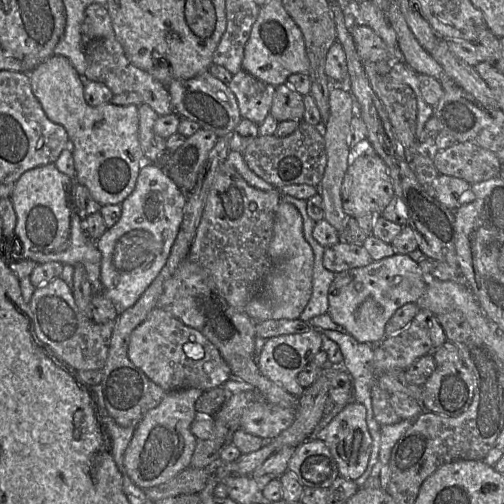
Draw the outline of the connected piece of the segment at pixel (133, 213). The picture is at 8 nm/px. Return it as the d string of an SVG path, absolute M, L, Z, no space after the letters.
M145 161L135 189L121 203L119 220L95 241L101 252L101 294L120 310L133 306L167 262L178 235L186 197L157 165Z

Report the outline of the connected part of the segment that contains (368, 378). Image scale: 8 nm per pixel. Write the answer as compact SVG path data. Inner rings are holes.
M320 330L328 339L338 344L343 355L342 368L350 375L352 400L366 407L366 422L372 437L372 452L365 472L355 480L363 487L374 465L379 461L381 425L374 419L371 391L375 383L373 358L375 348L371 344L361 343L350 334L332 330Z

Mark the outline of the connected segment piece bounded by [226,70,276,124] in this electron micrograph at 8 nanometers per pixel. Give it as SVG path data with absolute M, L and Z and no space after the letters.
M244 70L234 74L226 85L235 95L244 119L260 124L270 114L276 87L256 79Z

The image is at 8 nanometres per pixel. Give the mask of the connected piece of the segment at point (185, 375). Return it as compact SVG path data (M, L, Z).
M155 307L131 333L128 357L144 374L163 390L196 388L206 391L231 378L231 369L218 348L199 331L184 325L162 309Z

